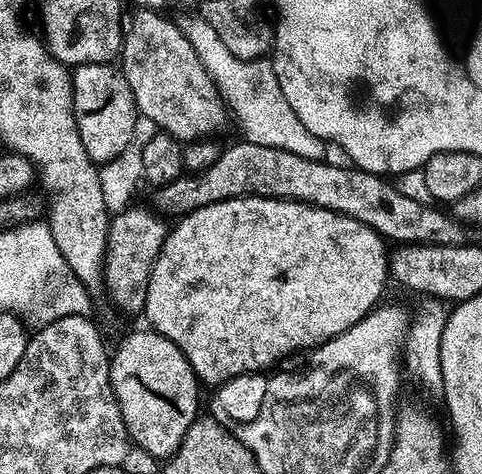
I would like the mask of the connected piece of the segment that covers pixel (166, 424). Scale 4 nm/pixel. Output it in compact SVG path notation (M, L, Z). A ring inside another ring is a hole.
M152 330L133 332L121 340L117 349L112 349L109 361L109 381L117 399L119 410L123 414L125 429L129 431L129 439L134 445L147 454L158 458L174 456L191 426L191 422L199 415L197 409L197 388L199 381L197 375L191 370L187 358L163 334Z

